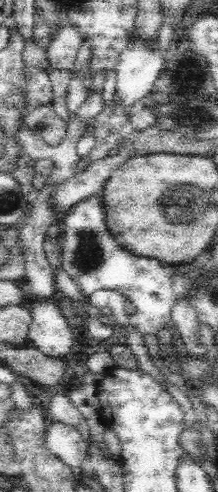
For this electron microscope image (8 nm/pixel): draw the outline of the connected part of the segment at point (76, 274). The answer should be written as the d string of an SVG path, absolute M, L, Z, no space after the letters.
M103 193L94 194L94 196L88 196L82 199L80 202L76 202L75 206L72 206L60 219L63 222L60 224L60 235L58 237L58 244L60 249L60 268L72 279L72 281L78 287L78 290L84 295L87 302L90 301L91 296L96 291L100 290L114 290L126 297L126 299L131 302L134 306L134 313L128 314L128 324L132 327L138 334L142 334L142 336L146 336L146 334L157 335L162 328L169 327L171 324L171 314L173 313L174 305L179 300L180 296L176 295L172 289L174 276L173 276L173 267L164 265L164 263L159 262L154 258L144 258L141 255L131 254L129 251L124 250L124 248L120 247L120 244L116 242L116 238L112 235L112 232L108 231L108 215L106 215L106 204L103 201Z

